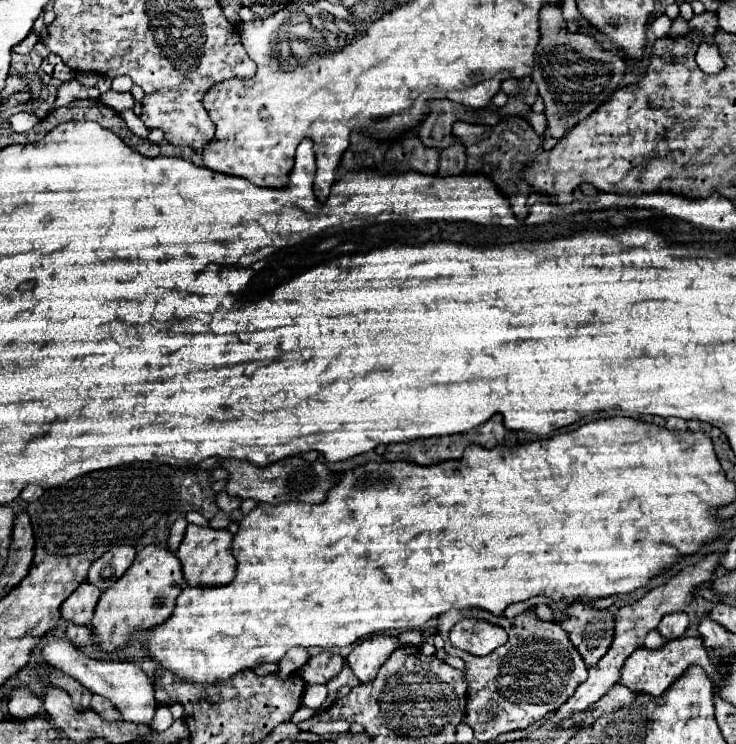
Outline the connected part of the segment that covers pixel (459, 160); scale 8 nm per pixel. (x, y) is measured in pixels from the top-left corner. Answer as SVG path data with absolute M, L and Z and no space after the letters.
M455 143L441 151L441 163L439 163L439 175L461 175L465 171L465 147L461 143Z

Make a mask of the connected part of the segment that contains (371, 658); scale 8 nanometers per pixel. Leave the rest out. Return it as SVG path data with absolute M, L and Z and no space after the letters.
M373 635L353 647L353 651L347 655L347 665L361 683L369 683L397 647L397 637Z

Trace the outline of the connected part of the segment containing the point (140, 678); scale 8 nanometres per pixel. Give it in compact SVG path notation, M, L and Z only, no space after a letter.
M49 639L41 651L43 651L43 659L51 667L57 667L65 675L75 677L81 685L85 685L93 693L107 697L119 709L119 713L123 715L125 721L143 723L143 725L151 723L155 709L157 709L155 689L153 689L153 681L147 677L147 673L139 665L135 665L131 661L95 661L95 659L89 659L83 655L81 649L73 647L67 639Z

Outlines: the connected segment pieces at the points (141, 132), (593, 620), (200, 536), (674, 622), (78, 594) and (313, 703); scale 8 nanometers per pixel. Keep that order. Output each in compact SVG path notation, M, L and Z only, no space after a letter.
M125 109L125 111L121 111L119 115L123 117L123 121L127 123L127 129L129 129L133 135L137 135L137 137L147 137L147 135L149 135L147 127L145 127L143 121L133 113L133 109Z
M577 601L565 609L561 627L567 631L587 667L593 667L611 647L615 617L607 609L595 609L587 601Z
M189 525L185 539L177 551L177 559L181 561L187 585L191 587L229 585L235 579L235 569L237 569L237 561L231 553L231 541L233 541L233 535L227 529L217 531L211 527Z
M669 613L661 619L657 631L661 633L663 639L671 641L671 639L677 639L677 637L683 637L683 633L687 631L689 627L689 617L685 613Z
M81 583L77 587L77 591L73 595L69 595L65 599L65 603L61 605L61 617L71 623L89 625L89 621L93 619L95 605L97 605L99 597L101 597L101 593L95 585Z
M309 685L307 691L303 693L303 707L317 709L327 697L327 685Z

